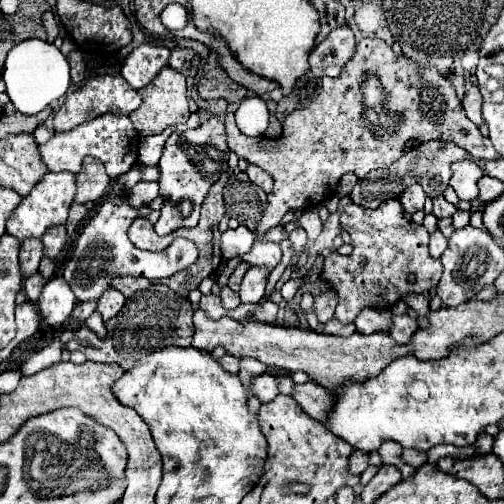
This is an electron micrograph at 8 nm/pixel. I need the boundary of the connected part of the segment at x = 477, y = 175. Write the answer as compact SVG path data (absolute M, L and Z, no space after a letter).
M460 160L452 164L452 178L450 186L458 194L460 200L474 200L478 198L476 182L484 176L482 168L472 160Z

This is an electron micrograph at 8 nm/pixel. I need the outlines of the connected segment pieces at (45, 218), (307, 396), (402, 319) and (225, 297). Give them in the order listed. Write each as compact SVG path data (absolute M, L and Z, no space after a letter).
M46 172L40 182L32 188L32 192L22 198L18 208L6 222L6 232L24 240L24 238L40 238L50 226L64 224L68 218L70 204L76 196L76 174L72 172Z
M306 382L306 384L294 384L294 392L292 398L296 400L296 404L314 420L320 420L324 416L328 416L328 412L332 410L332 394L322 388L316 382Z
M400 314L392 318L392 326L390 326L390 336L398 342L398 344L406 344L412 338L412 332L416 332L418 322L408 316L408 314Z
M228 286L220 288L220 298L222 298L224 308L228 308L228 310L232 310L232 308L236 308L240 304L240 296L234 290L230 290Z

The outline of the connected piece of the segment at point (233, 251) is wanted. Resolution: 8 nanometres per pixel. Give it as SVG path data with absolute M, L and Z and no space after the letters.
M238 226L236 230L226 230L222 234L222 256L224 256L224 260L230 260L234 256L250 252L254 240L256 240L256 236L246 226Z

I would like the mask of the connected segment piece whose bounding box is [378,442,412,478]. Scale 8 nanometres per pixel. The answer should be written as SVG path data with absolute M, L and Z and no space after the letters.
M384 442L378 452L380 452L380 458L382 458L382 464L394 464L394 466L398 466L404 472L404 478L412 474L412 468L402 460L402 446L400 444L396 444L396 442Z

